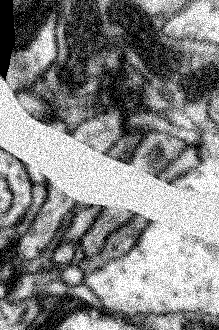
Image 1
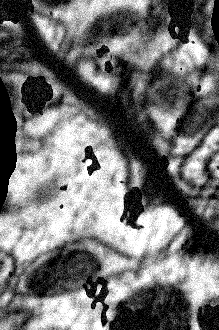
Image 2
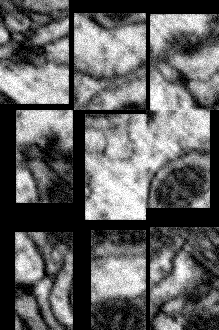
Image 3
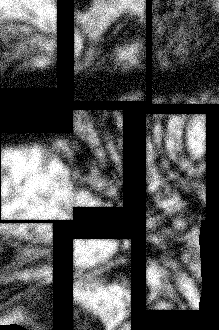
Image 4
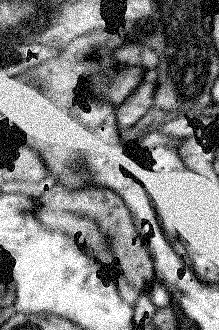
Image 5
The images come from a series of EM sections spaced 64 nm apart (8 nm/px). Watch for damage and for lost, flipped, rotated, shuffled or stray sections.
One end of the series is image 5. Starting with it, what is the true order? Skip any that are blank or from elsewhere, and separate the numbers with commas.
5, 1, 4, 2, 3

